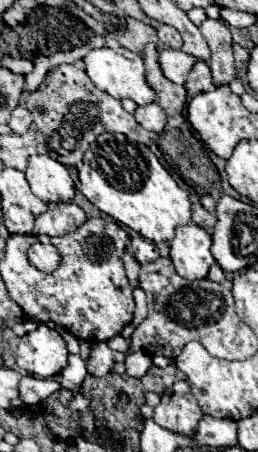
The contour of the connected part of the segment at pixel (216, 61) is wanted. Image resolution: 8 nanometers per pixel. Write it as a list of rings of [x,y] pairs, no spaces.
[[[206,19],[200,25],[200,31],[212,49],[210,69],[212,69],[214,85],[228,85],[236,77],[236,67],[232,57],[232,37],[228,25],[222,21]]]

